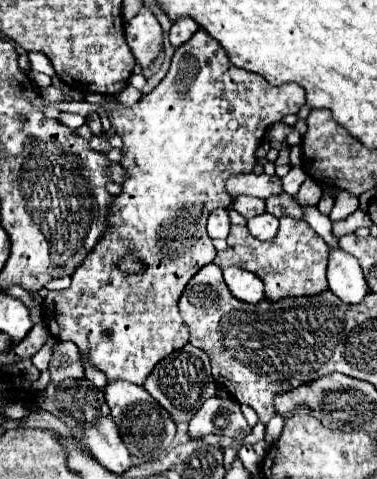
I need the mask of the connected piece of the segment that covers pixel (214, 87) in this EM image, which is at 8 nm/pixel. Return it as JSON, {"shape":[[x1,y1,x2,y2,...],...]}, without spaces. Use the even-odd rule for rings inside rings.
{"shape":[[202,28,176,50,170,72,150,94,128,108,114,102,114,108,108,110,108,120,124,142,120,164,126,178,122,192,110,200,110,216,106,216,110,230,88,252,72,276,72,284,60,292,48,292,42,302,42,316,50,334,58,340,74,342,82,358,90,358,108,380,128,380,132,384,142,384,154,364,182,348,188,342,188,328,178,314,178,300,190,278,216,256,212,238,206,232,206,220,210,212,232,202,226,192,226,180,252,172,256,166,254,152,268,126,280,122,286,114,298,114,302,106,302,86,282,84,274,88,260,74,232,66,224,48,210,40],[124,256,138,256,144,272,128,274,120,270,118,264]]}

